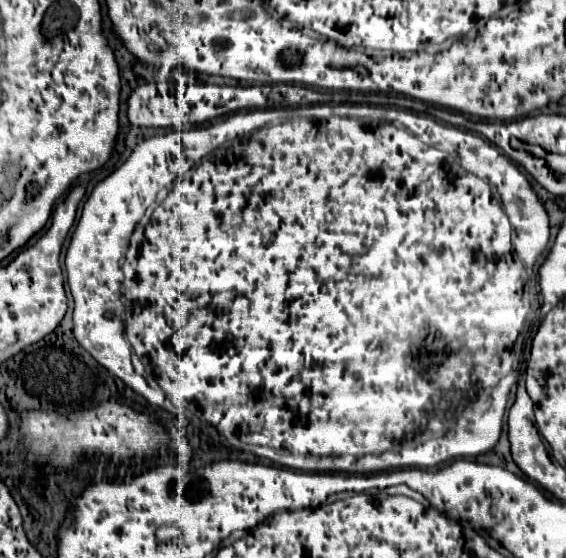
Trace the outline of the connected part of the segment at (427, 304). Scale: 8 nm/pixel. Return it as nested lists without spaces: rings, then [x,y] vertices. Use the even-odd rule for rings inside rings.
[[[346,103],[346,104],[336,104],[336,105],[333,105],[333,104],[330,104],[330,106],[329,106],[329,105],[328,105],[328,104],[314,104],[314,105],[306,105],[306,106],[295,106],[295,107],[290,107],[290,108],[268,108],[268,109],[265,109],[265,110],[263,110],[263,109],[256,109],[256,110],[242,110],[242,111],[238,111],[238,112],[235,112],[235,113],[232,113],[232,114],[230,114],[230,115],[228,115],[228,116],[226,116],[226,118],[224,118],[224,120],[220,120],[220,122],[214,122],[214,124],[211,124],[211,125],[210,125],[210,126],[208,126],[208,127],[202,127],[202,128],[193,128],[193,129],[190,129],[190,130],[178,130],[178,131],[168,131],[168,132],[167,132],[167,133],[165,133],[165,134],[164,134],[164,136],[154,136],[154,138],[148,138],[148,140],[144,140],[144,142],[142,142],[142,144],[138,144],[138,146],[136,146],[136,150],[134,150],[134,152],[132,152],[132,154],[130,154],[130,158],[128,158],[128,160],[126,160],[126,162],[124,162],[124,164],[122,164],[122,166],[120,166],[120,168],[118,168],[118,170],[116,170],[116,172],[112,172],[112,174],[110,174],[110,176],[108,176],[108,178],[104,178],[104,180],[102,180],[102,182],[98,182],[98,184],[96,184],[96,186],[94,186],[94,190],[92,190],[92,194],[90,194],[90,196],[88,196],[88,200],[86,200],[86,204],[84,204],[84,208],[82,208],[82,216],[80,216],[80,220],[78,220],[78,226],[76,226],[76,230],[74,230],[74,234],[72,234],[72,240],[70,240],[70,248],[68,248],[68,252],[66,252],[66,270],[68,270],[68,284],[70,284],[70,290],[72,290],[72,298],[74,298],[74,338],[76,338],[76,340],[78,340],[78,342],[80,342],[80,344],[82,344],[82,346],[84,346],[84,348],[86,348],[86,350],[88,350],[88,352],[90,352],[90,354],[92,354],[92,356],[94,356],[94,358],[96,358],[96,360],[98,360],[98,362],[100,362],[100,364],[102,364],[102,366],[104,366],[104,368],[108,368],[108,370],[110,370],[110,372],[112,372],[112,374],[116,374],[116,376],[118,376],[118,378],[120,378],[120,380],[124,380],[124,384],[128,384],[128,386],[130,386],[130,388],[132,388],[132,390],[134,390],[134,392],[138,392],[138,394],[142,394],[142,396],[144,396],[144,398],[146,398],[146,400],[148,400],[148,402],[150,402],[150,404],[152,404],[152,405],[156,405],[156,406],[159,406],[159,407],[161,407],[161,408],[164,408],[164,409],[166,409],[166,410],[168,410],[168,408],[167,408],[167,402],[168,402],[168,400],[167,400],[167,398],[166,398],[166,396],[168,396],[168,398],[170,398],[170,400],[172,400],[172,402],[174,402],[174,406],[178,406],[178,410],[182,410],[182,412],[184,412],[184,410],[190,410],[190,412],[186,412],[186,414],[190,414],[190,420],[194,420],[194,422],[188,422],[188,432],[190,432],[190,442],[192,442],[192,444],[194,444],[194,448],[196,448],[196,458],[194,458],[194,464],[196,464],[196,466],[204,466],[204,464],[208,464],[208,462],[212,462],[212,452],[216,452],[216,450],[218,450],[218,448],[234,448],[234,450],[242,450],[242,452],[256,452],[256,454],[260,454],[260,456],[264,456],[264,458],[268,458],[268,460],[272,460],[272,462],[276,462],[276,464],[280,464],[280,466],[286,466],[286,468],[294,468],[294,470],[304,470],[304,472],[352,472],[352,474],[370,474],[370,472],[384,472],[384,470],[394,470],[394,469],[398,469],[398,468],[406,468],[406,466],[416,466],[416,468],[432,468],[432,466],[436,466],[436,464],[440,464],[440,462],[448,462],[448,460],[458,460],[458,458],[469,458],[469,459],[472,459],[472,458],[475,458],[475,457],[477,457],[477,456],[480,456],[480,454],[486,454],[486,452],[490,452],[490,450],[492,450],[492,448],[494,448],[494,446],[496,446],[496,442],[498,442],[498,438],[500,438],[500,434],[502,434],[502,426],[503,426],[503,421],[504,421],[504,418],[505,418],[505,413],[506,413],[506,402],[508,402],[508,392],[510,392],[510,390],[511,390],[511,388],[512,388],[512,386],[514,386],[514,385],[515,385],[515,384],[516,384],[516,383],[517,383],[517,381],[518,381],[518,377],[519,377],[519,375],[512,375],[512,374],[513,374],[513,372],[514,372],[514,371],[513,371],[513,369],[514,369],[514,365],[512,365],[512,360],[514,360],[514,350],[516,350],[516,340],[518,340],[518,334],[520,334],[520,330],[522,330],[522,324],[524,324],[524,318],[526,318],[526,314],[528,314],[528,310],[530,310],[530,298],[528,298],[528,274],[526,274],[526,268],[527,268],[527,269],[528,269],[528,270],[529,270],[529,271],[530,271],[530,274],[533,274],[533,267],[534,267],[534,265],[535,265],[535,263],[536,263],[536,260],[537,260],[537,258],[538,258],[538,257],[539,257],[539,256],[540,256],[540,255],[541,255],[541,254],[542,254],[542,253],[543,253],[543,252],[544,252],[544,250],[545,250],[545,249],[546,249],[546,247],[547,247],[547,245],[548,245],[548,242],[549,242],[549,237],[550,237],[550,226],[549,226],[549,217],[548,217],[548,213],[547,213],[547,211],[546,211],[546,209],[545,209],[545,206],[544,206],[544,204],[543,204],[543,202],[542,202],[542,201],[541,201],[541,200],[540,200],[540,198],[538,198],[538,196],[536,196],[536,192],[534,192],[534,190],[533,190],[533,188],[532,188],[532,186],[530,186],[530,182],[529,182],[529,180],[528,180],[528,178],[527,178],[527,176],[526,176],[526,174],[525,174],[525,173],[523,173],[523,172],[520,172],[520,168],[519,168],[519,167],[518,167],[518,166],[517,166],[517,165],[515,165],[515,164],[512,164],[512,162],[511,162],[511,161],[510,161],[510,160],[509,160],[509,158],[506,158],[506,156],[505,156],[505,155],[504,155],[504,154],[503,154],[503,153],[502,153],[502,152],[500,152],[500,151],[499,151],[499,149],[498,149],[498,148],[497,148],[497,146],[496,146],[496,145],[494,145],[494,144],[493,144],[493,143],[492,143],[492,142],[488,142],[488,140],[487,140],[487,139],[486,139],[486,138],[480,138],[480,136],[476,136],[476,134],[472,134],[472,132],[468,132],[468,130],[460,130],[460,128],[456,128],[456,126],[450,126],[450,124],[440,124],[440,122],[438,122],[438,121],[436,121],[436,120],[435,120],[435,119],[434,119],[434,118],[432,118],[432,117],[431,117],[431,116],[430,116],[430,115],[427,115],[427,114],[426,114],[426,115],[424,115],[424,114],[414,114],[414,112],[408,112],[408,110],[402,110],[402,108],[394,108],[394,110],[386,110],[386,108],[384,108],[384,107],[383,107],[383,106],[380,106],[380,105],[372,105],[372,104],[370,104],[370,105],[369,105],[369,104],[368,104],[368,103],[362,103],[362,104],[361,104],[361,103],[354,103],[354,104],[352,104],[352,103]],[[170,186],[172,186],[172,188],[174,188],[174,190],[172,190],[172,192],[170,192],[170,196],[168,196],[168,200],[165,200],[165,198],[166,198],[166,197],[167,197],[167,194],[168,194],[168,192],[167,192],[167,191],[162,191],[162,192],[161,192],[161,193],[159,193],[159,192],[158,192],[158,194],[157,194],[157,198],[156,198],[156,190],[164,190],[164,188],[170,188]],[[154,200],[156,200],[156,202],[162,202],[162,204],[160,204],[160,206],[158,206],[158,208],[156,208],[156,210],[154,210],[154,214],[152,214],[152,220],[150,220],[150,222],[148,222],[148,226],[146,226],[146,228],[140,228],[140,226],[138,226],[138,228],[136,228],[136,224],[138,224],[138,222],[140,222],[140,218],[142,218],[142,216],[144,216],[144,212],[146,212],[146,208],[148,208],[148,206],[150,206],[150,204],[154,204]],[[120,284],[122,284],[122,294],[124,294],[124,296],[126,296],[126,298],[128,298],[128,304],[126,304],[126,322],[124,322],[124,320],[122,320],[122,308],[124,308],[124,298],[122,298],[122,294],[120,294]],[[128,342],[130,342],[130,344],[132,344],[132,348],[134,348],[134,352],[136,352],[136,354],[138,354],[138,356],[140,356],[140,358],[142,358],[142,360],[146,360],[146,362],[148,362],[148,364],[150,364],[150,368],[152,368],[152,374],[154,374],[154,376],[152,376],[152,375],[151,375],[151,374],[150,374],[150,373],[148,373],[148,372],[145,372],[145,373],[144,373],[144,374],[138,374],[138,372],[136,372],[136,370],[134,370],[134,366],[132,366],[132,358],[130,358],[130,344],[128,344]]]

